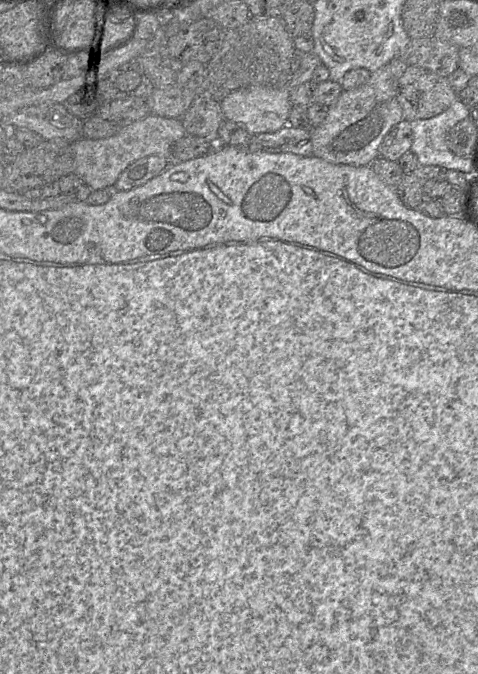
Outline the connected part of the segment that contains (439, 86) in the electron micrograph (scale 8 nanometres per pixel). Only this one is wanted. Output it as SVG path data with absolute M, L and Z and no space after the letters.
M408 66L398 83L398 102L406 121L432 118L457 99L447 77L417 66Z

